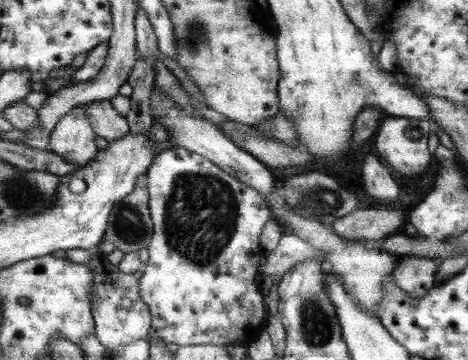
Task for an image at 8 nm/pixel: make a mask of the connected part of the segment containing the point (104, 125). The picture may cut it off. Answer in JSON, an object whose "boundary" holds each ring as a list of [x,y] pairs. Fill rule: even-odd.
{"boundary":[[[111,100],[92,102],[86,107],[87,117],[91,119],[92,126],[108,143],[121,139],[130,133],[128,121],[113,109]]]}

